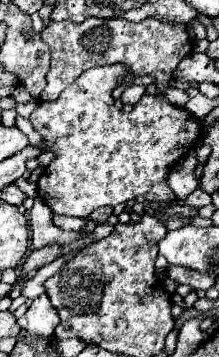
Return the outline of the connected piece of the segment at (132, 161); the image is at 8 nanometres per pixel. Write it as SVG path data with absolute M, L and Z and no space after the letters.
M124 65L94 67L82 73L82 77L74 81L74 85L64 89L56 101L40 103L38 109L30 115L34 129L46 141L54 141L50 149L56 153L56 159L44 169L38 181L38 195L52 209L52 213L70 217L88 217L94 209L102 205L116 207L136 197L144 197L150 203L176 199L174 191L166 183L166 177L170 173L170 167L192 151L192 145L196 149L198 141L202 139L202 125L192 113L188 113L184 107L172 105L162 95L158 97L144 93L130 113L116 109L112 91L118 85L118 81L128 73L130 71Z

